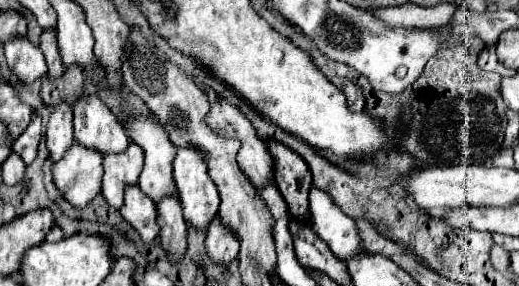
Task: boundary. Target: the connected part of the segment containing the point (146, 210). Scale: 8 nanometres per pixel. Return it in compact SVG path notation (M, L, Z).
M126 186L124 190L124 206L120 208L122 218L138 230L144 242L154 242L158 238L158 224L156 224L156 210L154 202L138 190L138 186Z

